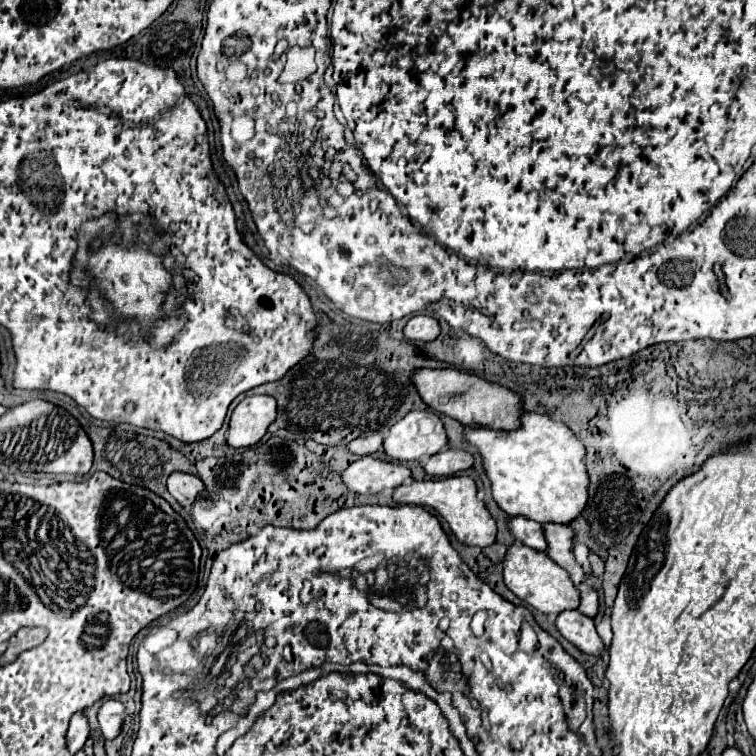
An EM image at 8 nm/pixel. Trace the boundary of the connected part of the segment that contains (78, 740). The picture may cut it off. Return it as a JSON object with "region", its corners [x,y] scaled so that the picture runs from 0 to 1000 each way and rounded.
{"region":[[[101,942],[87,968],[87,989],[93,992],[93,997],[101,997],[103,992],[108,992],[116,971],[119,971],[119,960],[116,960],[111,942]]]}

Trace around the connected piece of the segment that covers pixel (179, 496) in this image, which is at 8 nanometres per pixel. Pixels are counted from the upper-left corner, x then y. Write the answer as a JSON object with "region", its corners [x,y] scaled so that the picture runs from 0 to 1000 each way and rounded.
{"region":[[[230,624],[222,630],[222,651],[243,669],[251,672],[251,667],[259,661],[259,656],[270,648],[267,635],[259,627],[241,627]]]}

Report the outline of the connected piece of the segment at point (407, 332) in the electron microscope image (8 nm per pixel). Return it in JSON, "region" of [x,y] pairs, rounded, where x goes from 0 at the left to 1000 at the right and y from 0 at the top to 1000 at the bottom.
{"region":[[[553,415],[553,418],[545,418],[537,431],[534,431],[534,444],[540,450],[556,450],[556,452],[571,452],[577,450],[577,444],[582,442],[582,431],[579,431],[579,423],[571,421],[571,418],[563,418],[563,415]]]}

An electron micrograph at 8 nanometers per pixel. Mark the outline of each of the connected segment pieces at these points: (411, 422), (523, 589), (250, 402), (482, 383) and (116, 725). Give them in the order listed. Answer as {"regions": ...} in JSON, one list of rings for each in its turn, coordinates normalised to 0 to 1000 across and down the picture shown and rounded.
{"regions":[[[[548,542],[516,566],[508,601],[521,608],[563,608],[590,590],[590,571],[574,545]]],[[[677,720],[667,735],[667,772],[704,804],[720,812],[738,812],[751,804],[765,804],[765,780],[751,765],[751,757],[733,746],[720,730],[712,730],[701,722]]],[[[328,524],[307,545],[299,585],[310,593],[339,587],[365,553],[365,529],[360,524]]],[[[553,487],[548,489],[548,511],[558,524],[561,534],[571,542],[606,556],[614,563],[648,563],[648,566],[685,566],[685,553],[690,545],[688,524],[664,513],[659,508],[643,505],[640,500],[608,492],[603,487]]],[[[140,926],[132,939],[130,939],[130,958],[132,958],[132,966],[135,966],[135,974],[140,979],[148,979],[156,974],[159,968],[159,960],[164,955],[164,934],[159,926]]]]}

